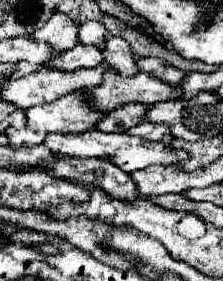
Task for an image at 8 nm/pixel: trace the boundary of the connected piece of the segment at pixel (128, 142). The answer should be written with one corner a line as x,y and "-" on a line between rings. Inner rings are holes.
88,130
84,134
48,134
48,138
44,140
44,146
52,150
52,154
56,156
84,156
84,158
102,158
102,156
110,156
112,164
116,164
118,168
122,168
124,172
134,172
140,168
148,168
154,164
164,164
170,166
178,160
186,158
184,150
172,150
160,142
144,142
138,136
130,136
130,134
108,134
108,132
100,132
100,130

